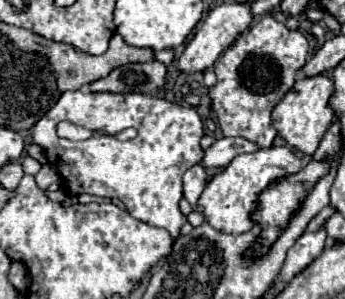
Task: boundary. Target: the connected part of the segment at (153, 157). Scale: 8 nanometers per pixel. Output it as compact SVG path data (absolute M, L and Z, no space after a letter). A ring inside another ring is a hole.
M76 90L76 92L62 94L62 98L30 130L30 136L34 144L46 150L48 164L54 166L64 178L66 192L74 196L88 192L88 194L106 196L106 198L120 198L134 218L146 222L148 226L164 228L170 232L172 238L178 238L180 228L186 222L186 216L178 208L178 202L182 198L182 174L194 164L200 164L204 158L204 150L200 148L200 140L204 136L204 124L194 108L174 104L162 98L144 96L144 94L112 94L112 92ZM64 120L90 130L94 136L82 142L60 138L56 134L56 126L58 122L64 122ZM128 128L134 128L136 136L130 140L120 140L118 134Z

